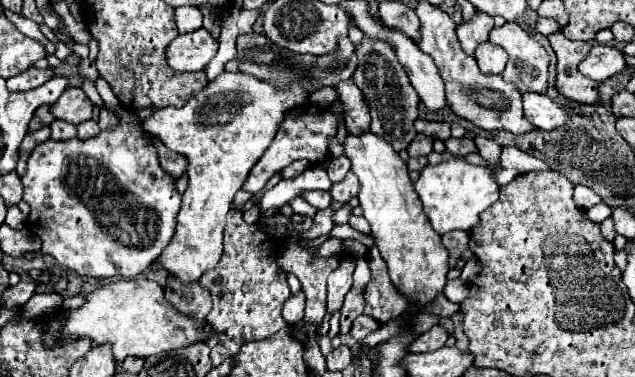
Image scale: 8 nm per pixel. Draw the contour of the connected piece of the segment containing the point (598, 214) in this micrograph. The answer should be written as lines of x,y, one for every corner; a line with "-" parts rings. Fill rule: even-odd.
597,203
597,205
589,207
585,213
587,213
587,219
589,219
589,221
601,223
603,219
607,219
607,217
611,215
611,209
609,209
609,205
605,205
605,203

